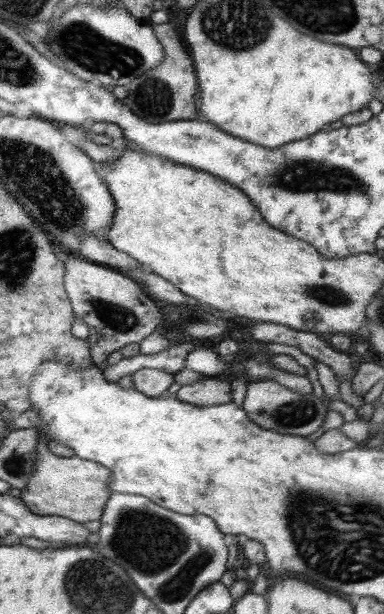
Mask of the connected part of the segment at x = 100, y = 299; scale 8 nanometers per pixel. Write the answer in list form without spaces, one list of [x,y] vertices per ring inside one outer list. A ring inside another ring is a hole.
[[[70,257],[63,264],[64,287],[74,315],[81,317],[89,328],[85,340],[89,343],[92,363],[104,363],[113,351],[121,350],[129,343],[139,343],[160,326],[161,311],[134,279],[82,257]]]

